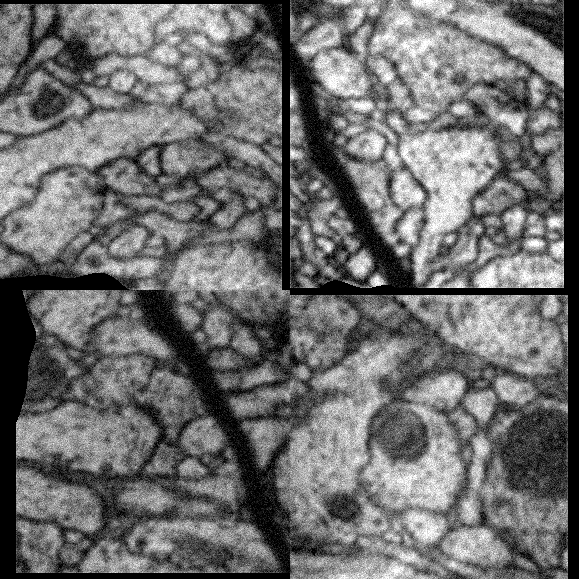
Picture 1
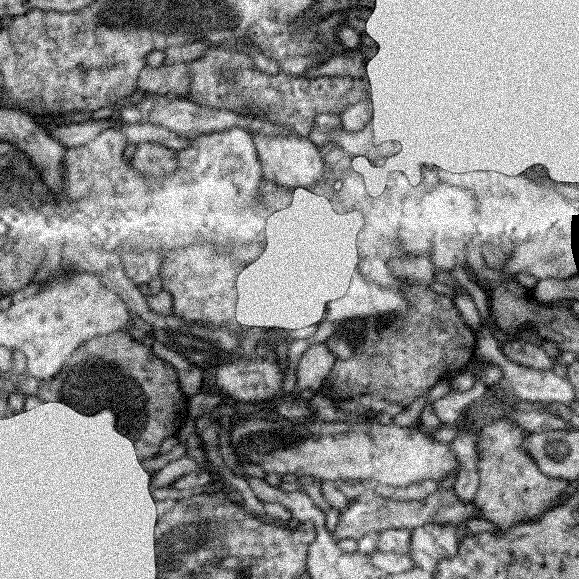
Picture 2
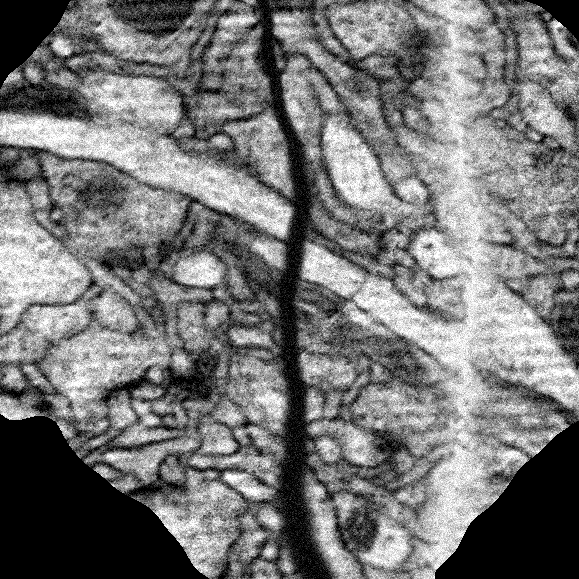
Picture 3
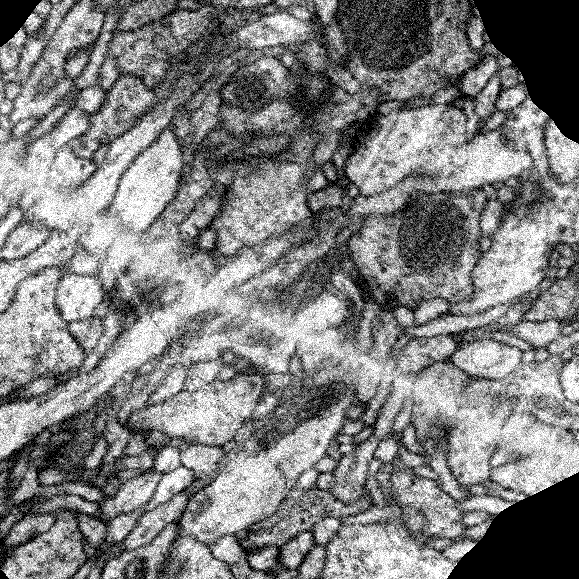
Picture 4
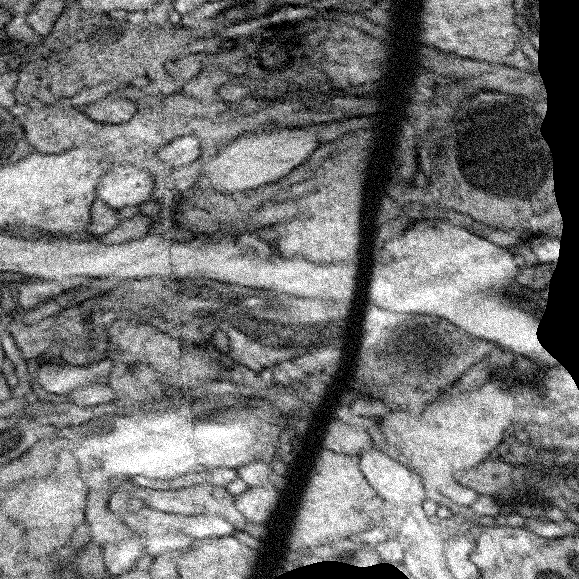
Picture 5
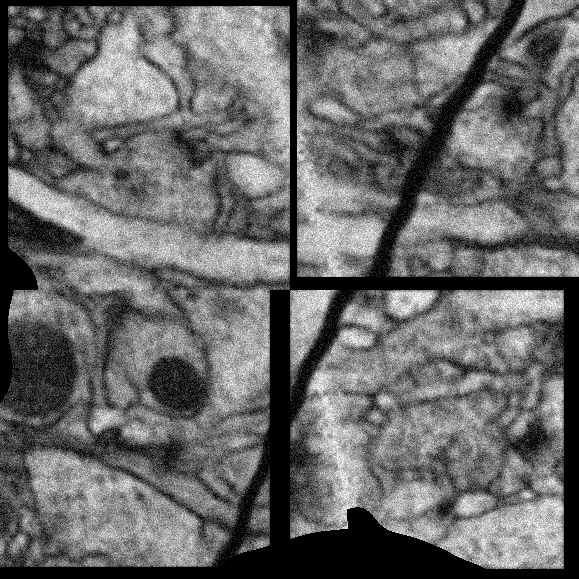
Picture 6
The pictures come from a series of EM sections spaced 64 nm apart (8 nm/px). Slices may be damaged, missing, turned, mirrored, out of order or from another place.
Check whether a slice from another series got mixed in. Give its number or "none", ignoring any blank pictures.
none

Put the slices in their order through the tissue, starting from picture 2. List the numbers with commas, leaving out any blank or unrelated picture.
2, 4, 5, 3, 6, 1

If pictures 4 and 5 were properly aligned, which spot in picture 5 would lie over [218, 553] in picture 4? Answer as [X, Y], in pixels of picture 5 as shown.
[86, 476]

